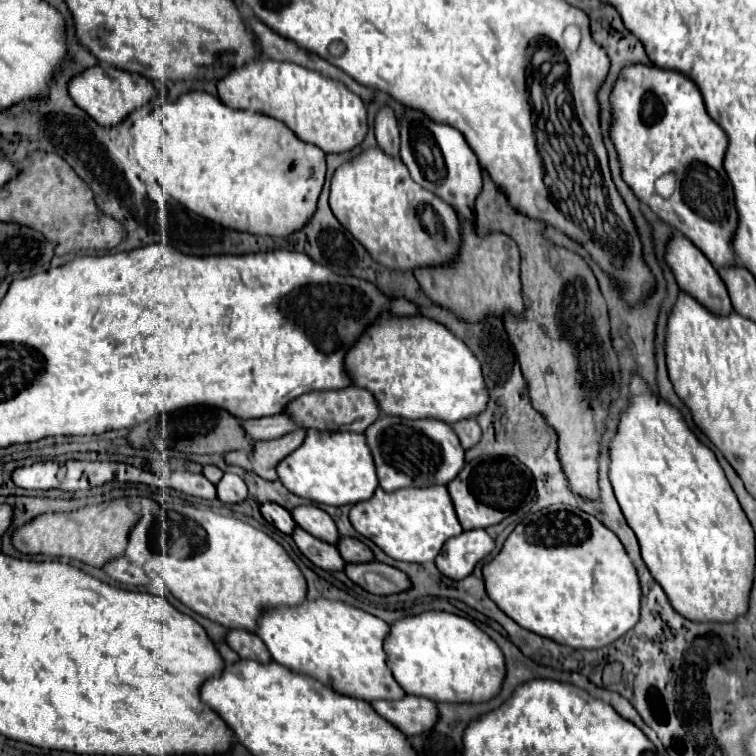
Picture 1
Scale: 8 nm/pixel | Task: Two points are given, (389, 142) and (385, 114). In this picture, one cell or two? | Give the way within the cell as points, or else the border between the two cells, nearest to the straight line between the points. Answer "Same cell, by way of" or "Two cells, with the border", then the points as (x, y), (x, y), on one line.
Same cell, by way of (385, 138)

